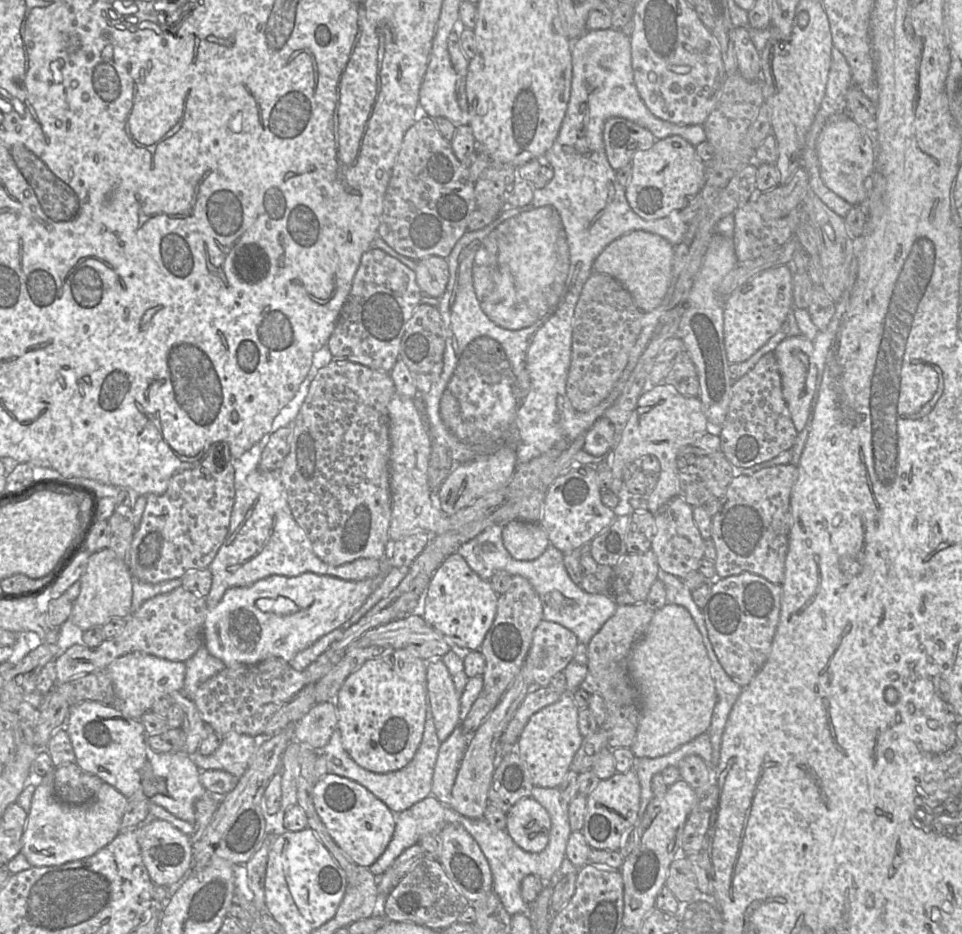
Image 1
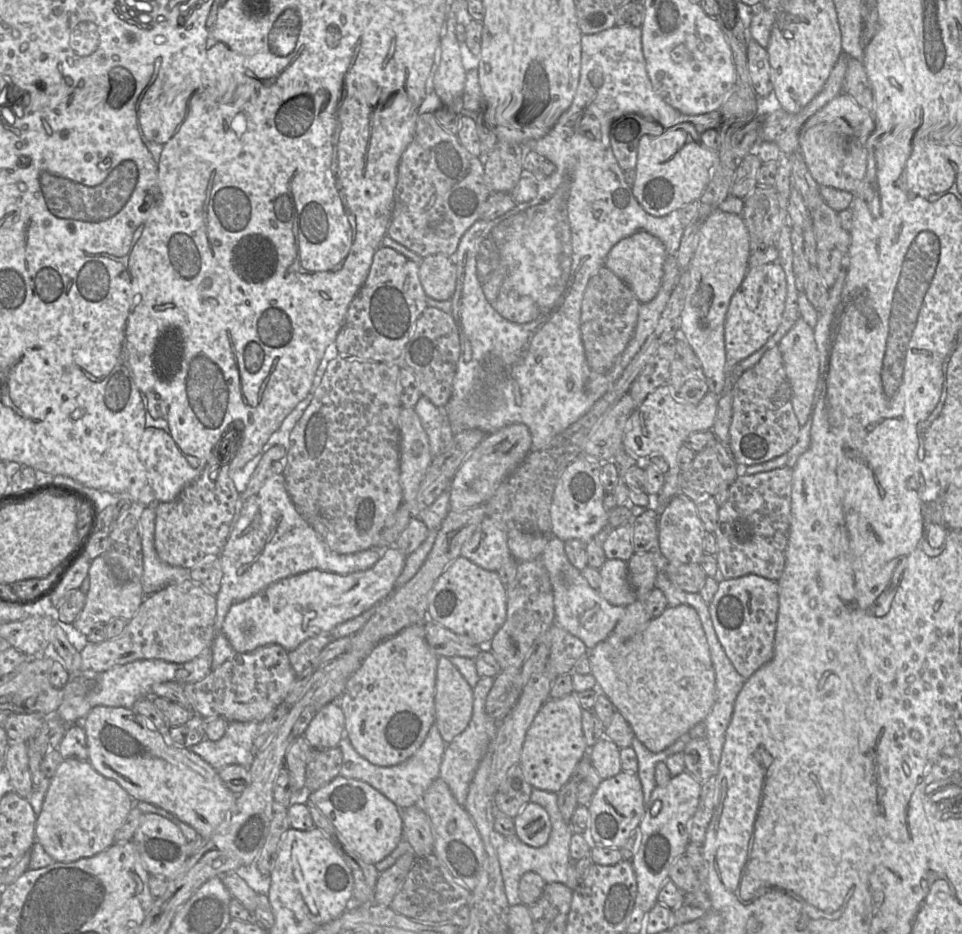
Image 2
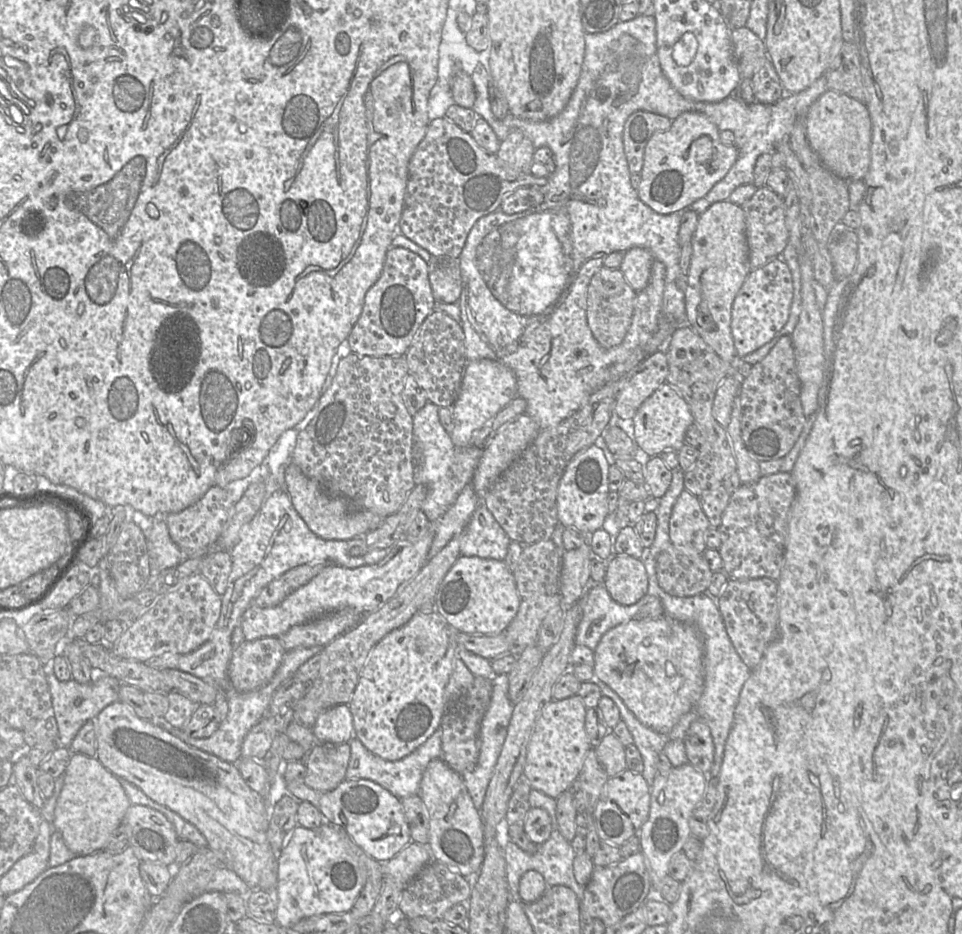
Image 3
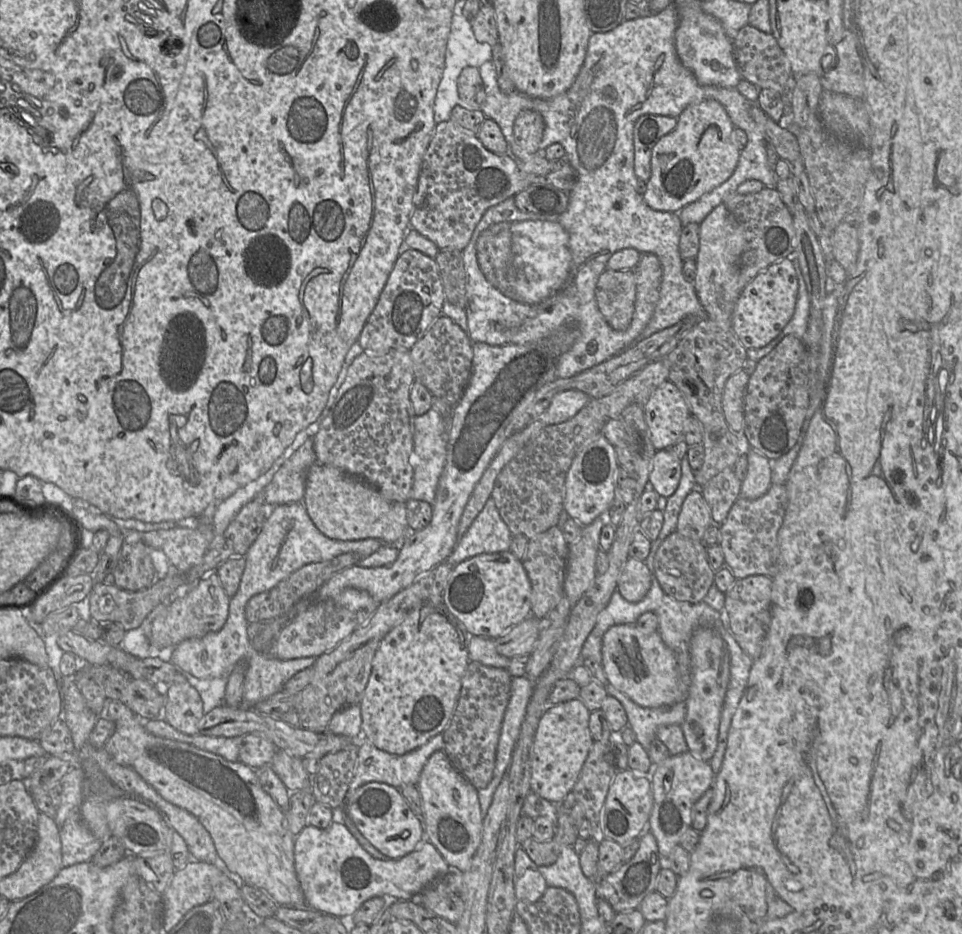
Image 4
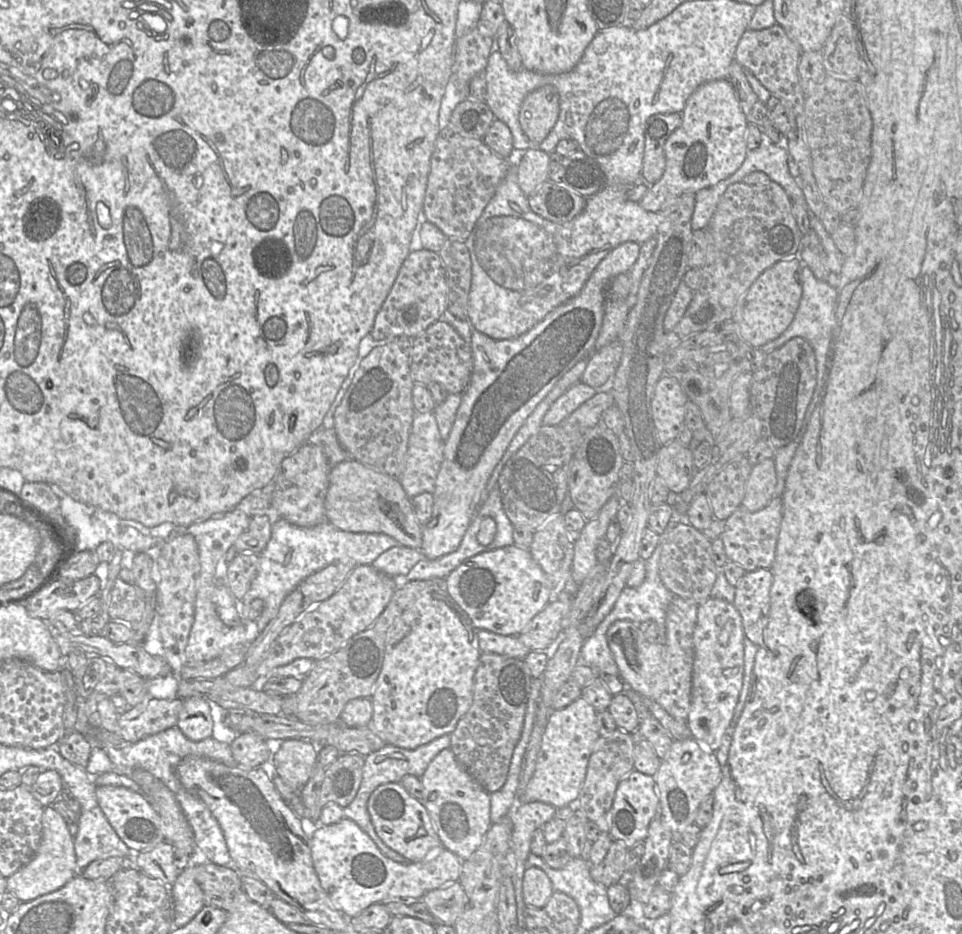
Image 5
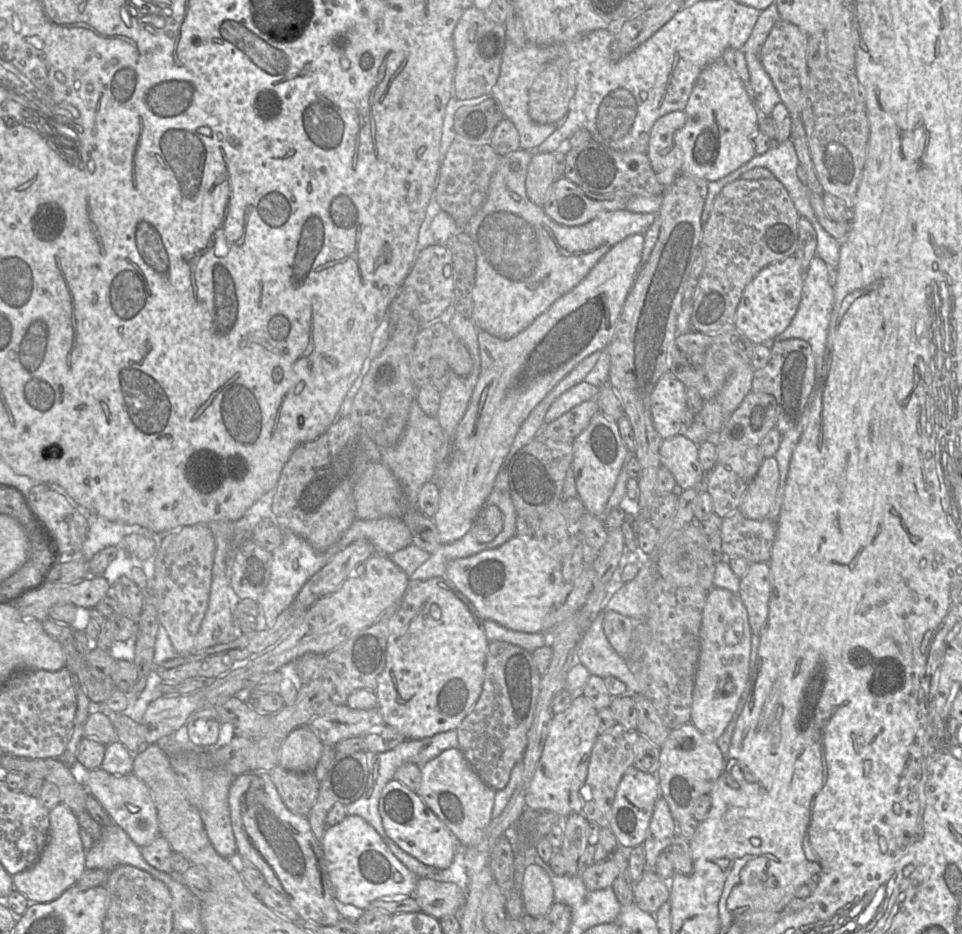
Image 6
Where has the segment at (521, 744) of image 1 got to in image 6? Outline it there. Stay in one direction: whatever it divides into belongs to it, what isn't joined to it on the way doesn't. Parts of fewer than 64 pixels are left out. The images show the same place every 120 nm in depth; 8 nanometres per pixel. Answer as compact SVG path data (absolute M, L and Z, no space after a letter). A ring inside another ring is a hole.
M583 694L575 697L567 709L553 716L549 733L537 763L528 793L527 809L554 812L562 818L582 812L580 789L585 784L593 747L597 741L598 711Z

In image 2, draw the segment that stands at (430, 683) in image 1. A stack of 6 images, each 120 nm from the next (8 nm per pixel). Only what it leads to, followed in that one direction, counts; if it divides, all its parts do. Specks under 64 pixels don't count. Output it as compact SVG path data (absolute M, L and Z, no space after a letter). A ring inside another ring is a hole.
M438 657L435 689L435 722L445 741L450 744L468 726L473 711L473 688L447 657Z

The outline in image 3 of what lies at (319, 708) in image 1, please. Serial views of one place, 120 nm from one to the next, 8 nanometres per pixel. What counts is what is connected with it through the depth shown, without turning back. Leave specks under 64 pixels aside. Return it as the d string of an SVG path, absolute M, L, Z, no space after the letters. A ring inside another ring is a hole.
M347 704L337 705L319 715L312 732L321 744L343 744L355 737L353 716Z

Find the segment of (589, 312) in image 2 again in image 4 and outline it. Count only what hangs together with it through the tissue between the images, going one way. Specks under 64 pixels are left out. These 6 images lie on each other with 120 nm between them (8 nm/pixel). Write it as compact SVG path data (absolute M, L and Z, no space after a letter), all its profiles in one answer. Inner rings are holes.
M605 269L597 281L595 298L608 325L616 331L626 330L634 313L634 270Z

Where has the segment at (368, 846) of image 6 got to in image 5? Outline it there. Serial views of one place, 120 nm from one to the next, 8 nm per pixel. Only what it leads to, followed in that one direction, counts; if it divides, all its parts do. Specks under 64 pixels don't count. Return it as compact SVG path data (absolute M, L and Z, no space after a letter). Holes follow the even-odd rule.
M343 817L332 825L318 825L309 839L313 867L332 906L354 917L374 903L389 899L421 899L427 892L458 881L463 860L446 848L420 862L401 864L387 858L352 820Z

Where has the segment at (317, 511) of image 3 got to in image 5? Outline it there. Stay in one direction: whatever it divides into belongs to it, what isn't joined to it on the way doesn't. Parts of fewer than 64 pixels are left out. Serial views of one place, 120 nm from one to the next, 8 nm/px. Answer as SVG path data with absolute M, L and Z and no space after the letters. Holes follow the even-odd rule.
M346 460L332 466L325 497L326 520L334 527L353 533L382 533L397 540L400 545L420 550L423 526L417 521L411 500L398 479L376 471L356 460Z

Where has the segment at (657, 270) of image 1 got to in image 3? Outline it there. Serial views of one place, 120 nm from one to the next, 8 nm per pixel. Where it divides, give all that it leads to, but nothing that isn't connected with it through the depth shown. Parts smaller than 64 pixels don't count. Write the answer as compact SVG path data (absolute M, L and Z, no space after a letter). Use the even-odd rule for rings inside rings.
M633 247L624 252L619 269L636 293L648 285L654 261L653 254L645 248Z

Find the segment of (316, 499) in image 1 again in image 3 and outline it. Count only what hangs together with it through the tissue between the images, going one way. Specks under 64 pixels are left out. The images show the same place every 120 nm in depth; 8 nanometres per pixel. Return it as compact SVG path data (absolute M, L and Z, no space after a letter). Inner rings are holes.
M350 353L342 358L339 361L331 385L323 392L315 406L315 416L298 433L296 445L291 456L291 463L298 466L305 476L314 480L328 495L345 497L354 505L378 514L382 518L397 512L416 485L414 480L413 416L408 412L402 398L405 380L408 375L409 368L405 356L373 357Z

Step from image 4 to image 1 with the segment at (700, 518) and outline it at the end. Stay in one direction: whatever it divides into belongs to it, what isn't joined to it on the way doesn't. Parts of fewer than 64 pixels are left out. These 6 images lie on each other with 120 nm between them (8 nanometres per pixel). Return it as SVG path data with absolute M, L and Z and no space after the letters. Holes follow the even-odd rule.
M680 495L672 498L654 514L654 535L650 549L656 555L659 568L680 579L684 579L690 572L699 569L699 562L704 557L704 539L694 521L693 507L686 503Z

